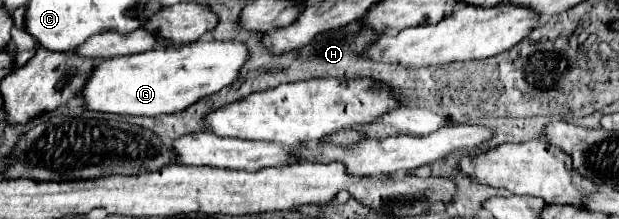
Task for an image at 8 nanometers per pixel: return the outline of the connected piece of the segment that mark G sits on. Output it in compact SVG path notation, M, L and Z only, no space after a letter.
M195 41L179 47L157 47L153 51L113 57L97 63L85 89L85 107L115 115L159 117L185 111L203 97L229 87L241 67L247 63L249 51L241 41Z

